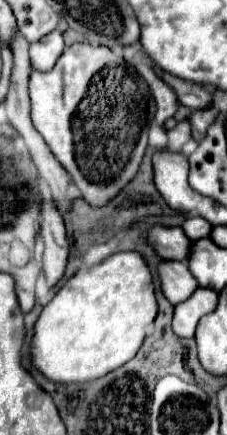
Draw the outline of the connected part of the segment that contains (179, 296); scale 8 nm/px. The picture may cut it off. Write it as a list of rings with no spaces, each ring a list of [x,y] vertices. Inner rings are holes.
[[[163,260],[159,264],[159,280],[161,280],[163,294],[173,306],[187,300],[199,288],[197,280],[191,276],[187,268],[187,262]]]

